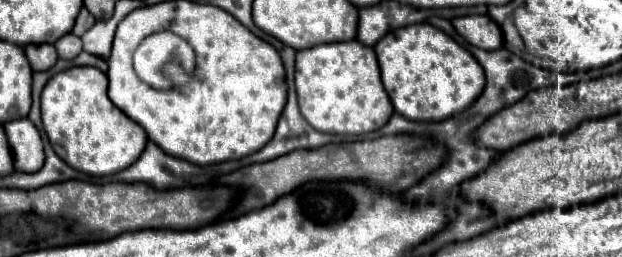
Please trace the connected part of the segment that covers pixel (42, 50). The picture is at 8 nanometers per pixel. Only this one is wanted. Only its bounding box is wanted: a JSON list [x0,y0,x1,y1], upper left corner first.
[24,44,58,72]

